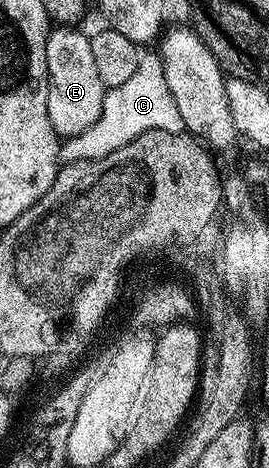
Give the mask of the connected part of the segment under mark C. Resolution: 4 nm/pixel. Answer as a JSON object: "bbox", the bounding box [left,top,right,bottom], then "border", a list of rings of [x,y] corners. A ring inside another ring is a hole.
{"bbox":[59,52,184,163],"border":[[[155,52],[144,53],[140,57],[137,72],[133,72],[133,77],[127,83],[117,84],[117,88],[104,93],[101,116],[97,116],[97,124],[66,139],[60,145],[59,156],[64,163],[101,160],[117,152],[117,148],[125,148],[125,144],[137,140],[137,136],[150,130],[184,133],[181,112],[177,112],[177,100],[173,100],[173,92],[169,92],[169,84],[165,84],[163,62]]]}

